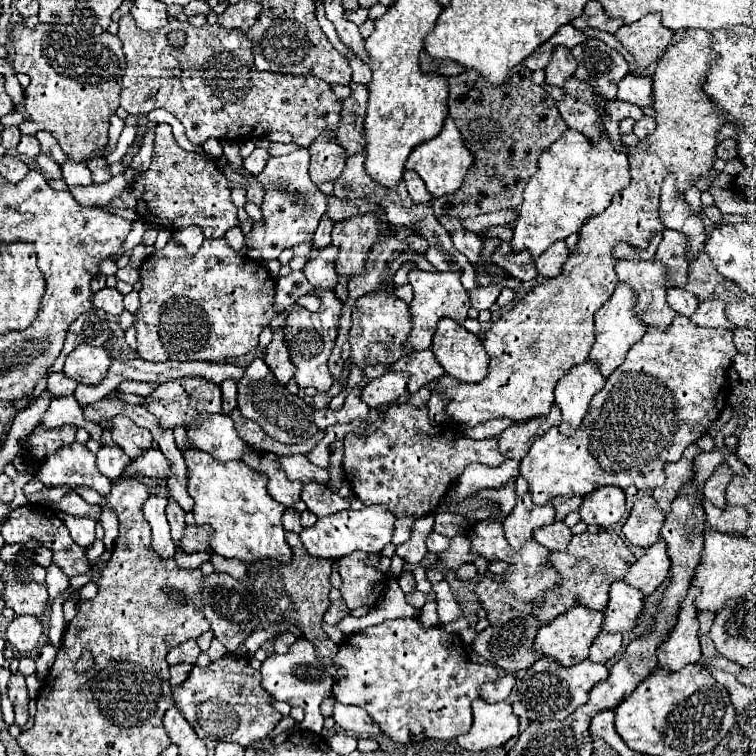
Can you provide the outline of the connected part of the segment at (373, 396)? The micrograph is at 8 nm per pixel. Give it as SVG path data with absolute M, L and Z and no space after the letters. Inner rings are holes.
M386 371L382 377L372 379L364 389L362 389L362 401L370 407L376 409L380 405L392 403L396 401L404 391L406 391L406 381L408 375L406 373L394 373L394 371Z

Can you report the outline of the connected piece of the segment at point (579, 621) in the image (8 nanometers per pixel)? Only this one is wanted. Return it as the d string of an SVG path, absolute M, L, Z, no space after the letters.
M578 605L578 607L562 613L552 623L540 627L540 631L534 639L534 651L550 657L554 663L558 663L562 667L572 667L588 657L590 645L596 639L596 635L600 633L602 621L604 621L604 611L592 611L592 609Z

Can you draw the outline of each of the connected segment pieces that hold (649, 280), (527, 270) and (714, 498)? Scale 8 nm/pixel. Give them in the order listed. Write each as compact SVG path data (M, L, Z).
M626 261L616 265L618 279L638 293L636 313L644 327L670 327L676 311L666 303L666 269L656 261Z
M502 241L502 245L494 251L492 255L492 263L498 265L500 269L504 269L506 273L510 273L512 277L520 279L520 281L530 281L538 277L538 271L534 267L534 259L530 259L528 251L514 251L508 243Z
M722 463L714 473L712 477L708 477L708 481L704 483L704 497L710 499L716 507L724 507L726 505L726 487L730 483L730 479L734 477L734 471L730 469L728 463Z

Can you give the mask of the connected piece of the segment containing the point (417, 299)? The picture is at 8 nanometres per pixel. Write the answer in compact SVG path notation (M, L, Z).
M412 271L408 275L408 281L414 289L414 299L410 303L410 313L412 313L412 331L406 337L406 351L420 351L420 349L428 349L432 343L432 335L436 331L436 323L442 317L450 317L458 323L462 323L468 317L468 309L470 309L470 299L466 289L460 283L460 271L448 271L448 273L428 273L428 271Z

